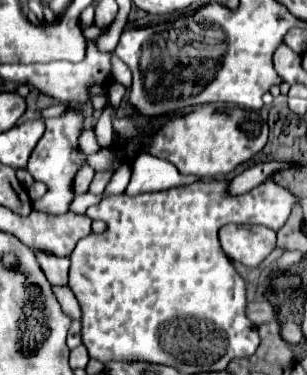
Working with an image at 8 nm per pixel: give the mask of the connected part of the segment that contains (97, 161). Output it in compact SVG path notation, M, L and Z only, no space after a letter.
M68 108L62 116L58 118L48 118L46 120L46 132L40 138L38 146L34 148L30 160L28 160L28 172L32 174L34 180L44 182L48 186L48 194L50 199L40 199L32 203L33 210L46 212L49 214L62 214L68 212L70 202L74 200L74 176L82 166L92 166L94 170L107 170L112 162L116 162L116 157L112 152L112 146L104 147L100 152L93 155L84 154L78 148L78 138L84 132L84 112L76 110L76 108Z

